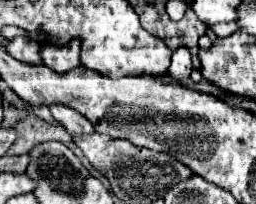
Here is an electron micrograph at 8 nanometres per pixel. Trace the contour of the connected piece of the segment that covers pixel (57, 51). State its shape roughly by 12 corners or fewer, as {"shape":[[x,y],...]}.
{"shape":[[80,39],[44,45],[42,61],[54,71],[80,67]]}

